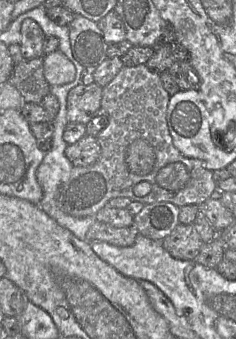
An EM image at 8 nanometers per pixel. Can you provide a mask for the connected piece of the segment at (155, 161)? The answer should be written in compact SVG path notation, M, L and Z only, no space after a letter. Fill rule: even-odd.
M146 64L123 66L115 78L102 88L101 109L107 113L109 123L96 136L101 154L92 165L73 166L69 178L61 185L58 206L64 213L73 217L95 216L109 200L117 197L126 197L144 205L154 202L170 202L178 207L202 205L217 193L218 184L213 179L213 171L205 168L200 160L184 156L173 144L167 124L171 96L164 89L160 74L149 70ZM142 181L151 184L151 191L138 196L134 193L134 187Z

